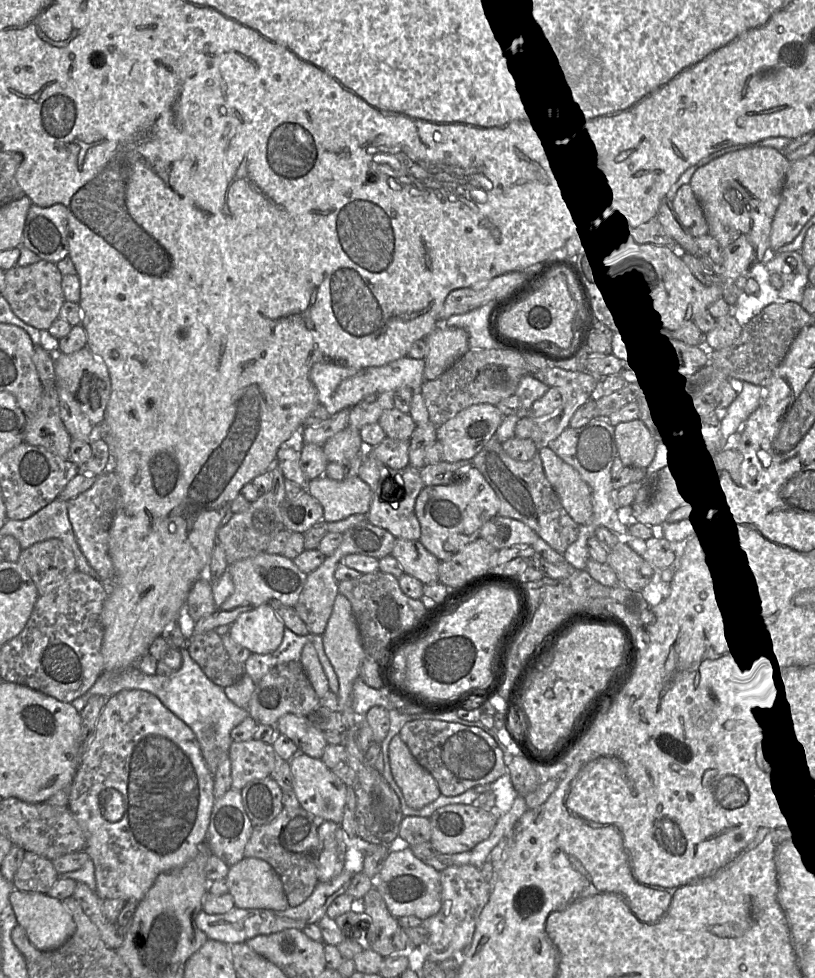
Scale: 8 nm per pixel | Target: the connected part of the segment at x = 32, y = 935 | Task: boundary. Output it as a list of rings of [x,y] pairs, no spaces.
[[[14,889],[9,897],[17,922],[39,950],[51,951],[63,946],[75,931],[73,919],[63,903],[47,894]]]

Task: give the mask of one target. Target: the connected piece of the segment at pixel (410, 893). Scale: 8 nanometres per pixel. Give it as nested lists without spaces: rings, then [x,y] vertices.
[[[407,842],[390,845],[390,853],[375,881],[389,912],[397,919],[416,916],[422,921],[441,909],[441,873],[418,859]]]

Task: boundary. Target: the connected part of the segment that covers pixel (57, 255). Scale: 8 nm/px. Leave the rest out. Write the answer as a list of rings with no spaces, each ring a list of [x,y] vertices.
[[[32,204],[28,210],[22,245],[42,260],[58,263],[68,256],[67,209],[62,204],[40,207]]]

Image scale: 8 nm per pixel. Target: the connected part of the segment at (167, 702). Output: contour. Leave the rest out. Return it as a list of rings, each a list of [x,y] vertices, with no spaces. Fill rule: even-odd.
[[[178,648],[182,655],[181,668],[169,676],[148,675],[137,666],[119,672],[105,671],[91,687],[90,695],[110,697],[122,690],[139,689],[155,695],[162,704],[183,721],[195,734],[205,763],[215,777],[219,762],[229,756],[233,740],[231,731],[249,716],[247,708],[237,707],[225,695],[224,689],[213,683],[191,658],[186,648]]]

